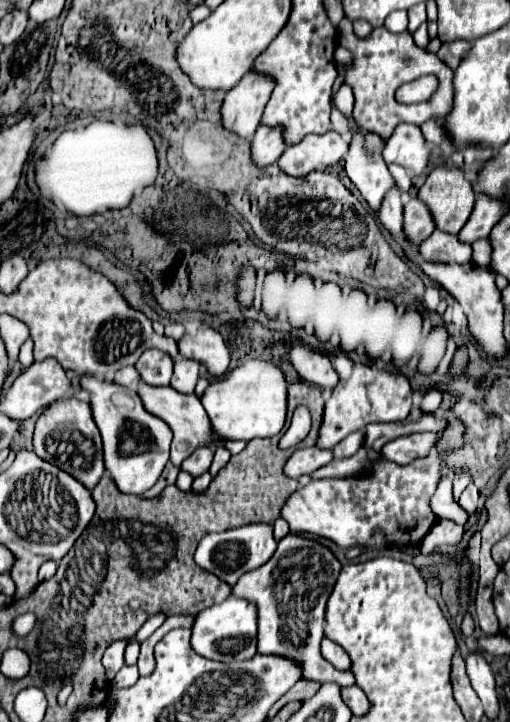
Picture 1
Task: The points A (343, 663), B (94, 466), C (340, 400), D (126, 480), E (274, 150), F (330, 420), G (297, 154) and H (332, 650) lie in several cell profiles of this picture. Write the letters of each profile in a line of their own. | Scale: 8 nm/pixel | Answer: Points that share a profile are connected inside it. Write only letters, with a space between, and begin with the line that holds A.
A H
B
C F
D
E
G

